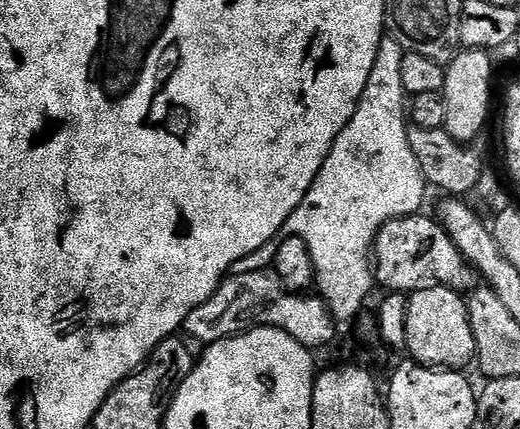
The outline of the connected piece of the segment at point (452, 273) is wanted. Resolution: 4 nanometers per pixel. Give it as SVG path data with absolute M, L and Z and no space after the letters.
M424 212L413 213L409 217L397 217L389 221L377 233L373 241L372 260L375 262L375 281L389 293L405 293L414 289L420 289L426 285L445 285L449 289L465 291L470 288L469 273L471 266L465 260L465 256L455 247L451 235L441 225L441 222L432 216L425 217Z

